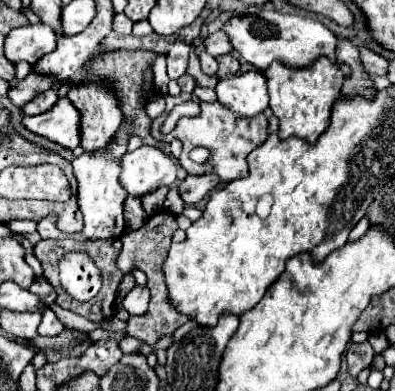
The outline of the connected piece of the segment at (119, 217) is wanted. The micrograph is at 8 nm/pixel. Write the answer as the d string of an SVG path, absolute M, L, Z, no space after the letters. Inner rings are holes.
M121 123L121 131L117 131L117 139L113 139L113 147L109 151L97 151L97 155L81 155L73 159L73 175L77 179L77 203L85 219L85 227L79 233L61 233L57 231L54 224L55 216L53 213L42 219L37 224L37 233L42 239L75 239L75 241L89 241L89 239L117 239L125 232L125 220L123 201L125 201L125 191L121 191L119 185L119 159L127 151L127 141L129 141L129 127ZM103 233L107 233L103 237Z

